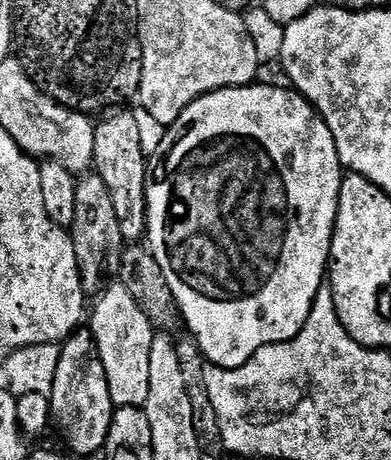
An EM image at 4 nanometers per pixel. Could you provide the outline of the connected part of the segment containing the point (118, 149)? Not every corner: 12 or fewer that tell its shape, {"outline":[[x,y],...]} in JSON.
{"outline":[[132,109],[95,124],[95,174],[127,244],[145,238],[146,144]]}

